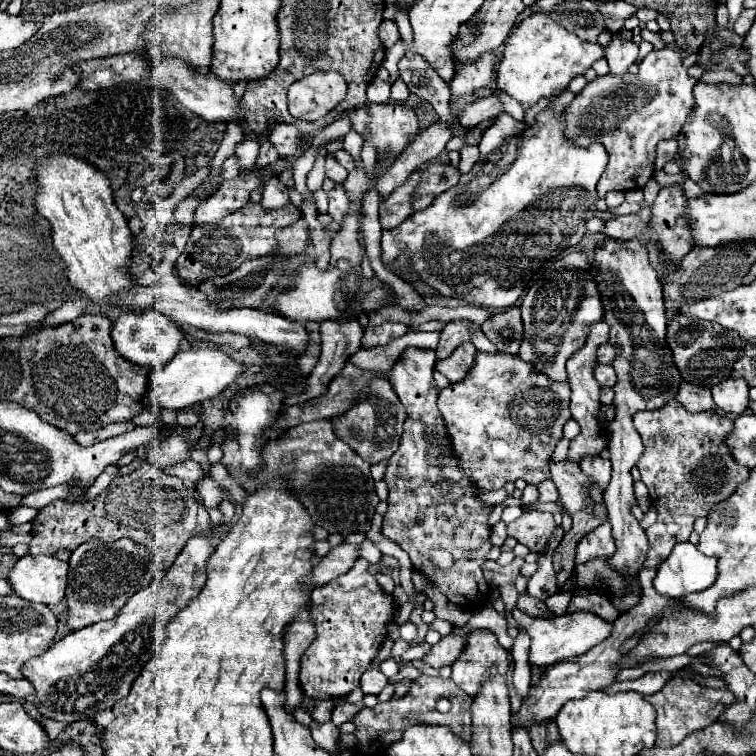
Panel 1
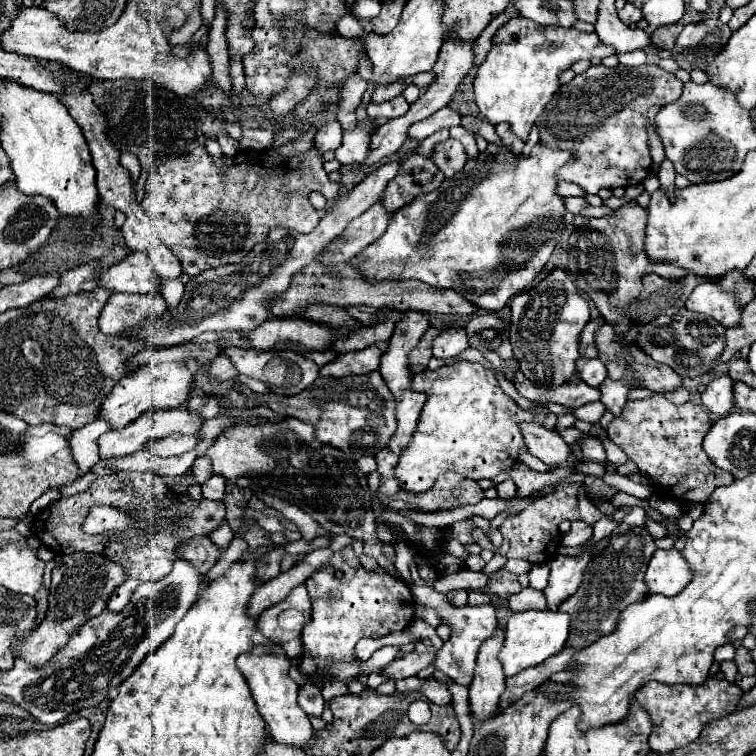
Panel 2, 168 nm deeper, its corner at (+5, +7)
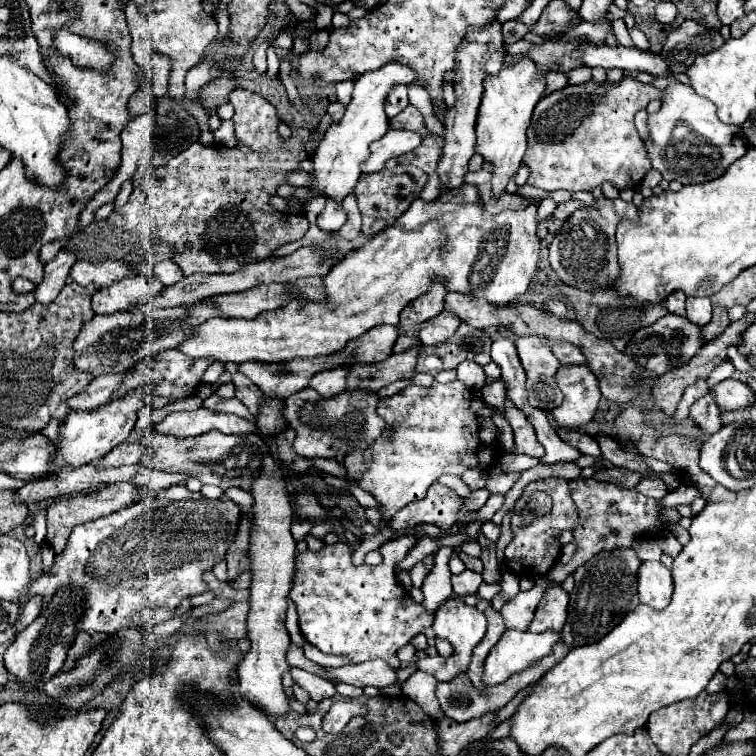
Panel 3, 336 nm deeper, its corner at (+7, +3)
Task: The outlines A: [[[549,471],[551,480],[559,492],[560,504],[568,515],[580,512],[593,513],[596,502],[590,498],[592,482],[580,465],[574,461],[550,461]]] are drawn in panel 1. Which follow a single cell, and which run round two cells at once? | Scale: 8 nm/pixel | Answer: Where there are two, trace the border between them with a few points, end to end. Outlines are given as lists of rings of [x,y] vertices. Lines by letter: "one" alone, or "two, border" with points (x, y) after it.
A: one

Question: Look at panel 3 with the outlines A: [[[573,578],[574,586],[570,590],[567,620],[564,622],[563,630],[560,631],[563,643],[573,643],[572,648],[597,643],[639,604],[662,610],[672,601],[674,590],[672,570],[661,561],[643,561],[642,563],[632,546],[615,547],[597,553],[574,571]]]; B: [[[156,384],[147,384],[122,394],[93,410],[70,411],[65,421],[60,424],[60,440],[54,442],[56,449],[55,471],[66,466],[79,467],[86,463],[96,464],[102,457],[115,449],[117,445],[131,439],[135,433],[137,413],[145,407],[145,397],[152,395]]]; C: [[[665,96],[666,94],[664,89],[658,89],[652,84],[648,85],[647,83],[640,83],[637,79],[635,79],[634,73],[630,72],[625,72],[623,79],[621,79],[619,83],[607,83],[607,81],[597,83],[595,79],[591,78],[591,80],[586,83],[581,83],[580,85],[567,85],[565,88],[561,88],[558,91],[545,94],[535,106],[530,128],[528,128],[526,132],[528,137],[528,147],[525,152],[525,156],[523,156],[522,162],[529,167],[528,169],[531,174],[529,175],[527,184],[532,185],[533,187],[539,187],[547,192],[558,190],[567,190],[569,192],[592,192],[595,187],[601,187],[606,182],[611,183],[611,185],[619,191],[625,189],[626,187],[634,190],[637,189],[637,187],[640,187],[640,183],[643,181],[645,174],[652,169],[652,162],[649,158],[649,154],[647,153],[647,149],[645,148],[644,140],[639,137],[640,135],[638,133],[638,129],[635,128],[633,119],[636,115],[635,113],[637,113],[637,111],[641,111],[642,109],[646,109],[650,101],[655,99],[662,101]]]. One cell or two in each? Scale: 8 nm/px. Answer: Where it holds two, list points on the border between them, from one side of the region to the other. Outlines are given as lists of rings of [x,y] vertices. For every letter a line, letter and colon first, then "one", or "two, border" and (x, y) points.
A: two, border (641, 562), (637, 571), (636, 585), (638, 601), (640, 603)
B: one
C: one

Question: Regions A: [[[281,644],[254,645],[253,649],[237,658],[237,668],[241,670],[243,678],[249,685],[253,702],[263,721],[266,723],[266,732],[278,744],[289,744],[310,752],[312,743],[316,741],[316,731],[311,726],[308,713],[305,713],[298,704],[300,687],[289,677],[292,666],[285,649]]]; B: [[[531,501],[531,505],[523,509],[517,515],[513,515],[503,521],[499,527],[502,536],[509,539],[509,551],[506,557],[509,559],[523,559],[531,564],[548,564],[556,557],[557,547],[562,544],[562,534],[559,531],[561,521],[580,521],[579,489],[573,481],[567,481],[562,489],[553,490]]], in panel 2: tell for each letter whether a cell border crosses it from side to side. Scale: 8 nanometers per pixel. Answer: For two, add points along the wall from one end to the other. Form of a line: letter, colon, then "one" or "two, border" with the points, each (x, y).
A: one
B: one

